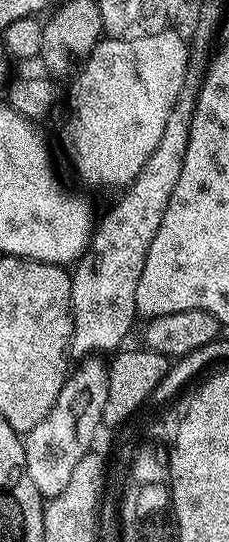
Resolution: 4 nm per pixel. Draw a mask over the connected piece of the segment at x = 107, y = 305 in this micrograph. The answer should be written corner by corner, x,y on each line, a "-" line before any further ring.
198,53
191,54
190,67
186,70
186,84
184,89
180,93
180,97
176,101
176,105
172,105
172,113
168,113
168,122
164,124
164,134
160,136
159,143
156,144
156,149
152,149
152,157
148,157
148,161
144,161
144,165
140,169
140,173
136,173
136,177
125,188
122,200
107,213
106,216
97,220
94,234
90,240
90,246
88,248
89,254
94,254
94,260
91,261
90,267
78,267
73,268
70,276
70,313
74,316
74,331
70,334
70,355
76,357
88,357
93,353
102,353
98,351
110,351
114,353
123,346
122,343
126,339
126,334
130,331
130,326
133,325
134,319
138,315
136,309
136,285
140,285
140,273
144,273
144,261
148,261
148,249
152,246
152,237
156,237
156,229
160,229
160,220
164,217
164,209
168,209
168,201
172,201
172,192
176,189
176,181
180,181
180,173
184,170
184,153
188,153
188,133
192,133
192,113
196,109
196,101
198,100
198,90
202,86
203,72
197,71
197,67
202,63
202,59
198,56

